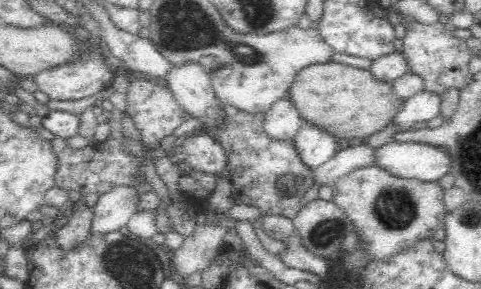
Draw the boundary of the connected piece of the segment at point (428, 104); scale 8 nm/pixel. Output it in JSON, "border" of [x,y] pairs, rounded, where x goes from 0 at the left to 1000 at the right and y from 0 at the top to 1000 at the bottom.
{"border":[[[877,304],[854,329],[840,356],[840,377],[819,412],[819,429],[848,450],[852,439],[881,436],[898,405],[917,391],[921,325],[911,315]]]}

